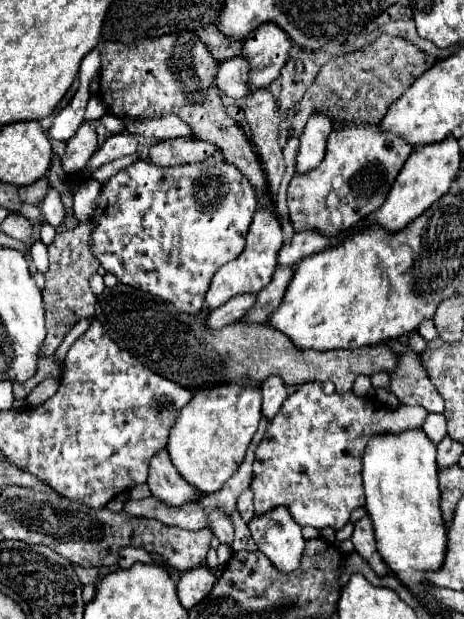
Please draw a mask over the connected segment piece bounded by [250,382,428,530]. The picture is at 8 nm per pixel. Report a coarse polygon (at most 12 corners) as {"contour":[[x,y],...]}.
{"contour":[[306,382],[256,448],[254,512],[342,528],[362,454],[424,424]]}

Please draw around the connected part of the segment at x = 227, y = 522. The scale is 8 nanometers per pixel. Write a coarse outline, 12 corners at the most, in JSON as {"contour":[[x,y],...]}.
{"contour":[[220,508],[208,514],[214,536],[226,544],[234,538],[232,520]]}

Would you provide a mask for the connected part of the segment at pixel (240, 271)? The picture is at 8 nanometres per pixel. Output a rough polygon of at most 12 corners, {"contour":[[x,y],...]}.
{"contour":[[254,214],[246,246],[214,274],[206,306],[258,294],[276,270],[280,220]]}

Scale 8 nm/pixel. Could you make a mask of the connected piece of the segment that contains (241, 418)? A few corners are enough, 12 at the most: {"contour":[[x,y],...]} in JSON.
{"contour":[[260,386],[198,390],[166,446],[184,480],[216,492],[258,430]]}

